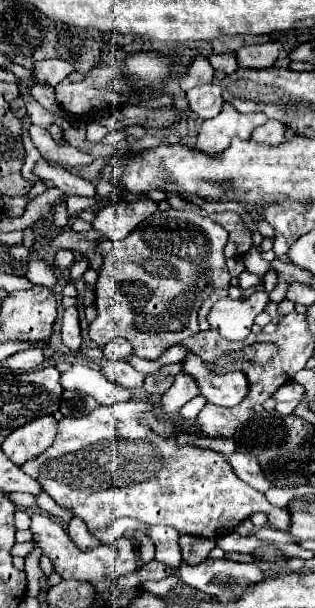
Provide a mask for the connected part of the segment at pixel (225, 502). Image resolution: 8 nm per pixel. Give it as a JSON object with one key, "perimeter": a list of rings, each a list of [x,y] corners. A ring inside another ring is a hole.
{"perimeter":[[[127,401],[113,407],[99,405],[85,417],[65,417],[59,421],[55,443],[35,459],[23,463],[21,471],[41,483],[43,491],[51,499],[55,499],[57,505],[83,519],[89,531],[107,527],[107,523],[121,517],[133,517],[149,525],[169,525],[181,533],[191,533],[195,537],[219,539],[227,533],[233,533],[235,527],[255,511],[265,511],[271,527],[289,531],[291,511],[287,507],[273,507],[263,493],[241,481],[221,453],[195,447],[179,449],[175,445],[175,439],[163,439],[149,427],[143,427],[139,423],[141,413],[153,413],[147,401]]]}

